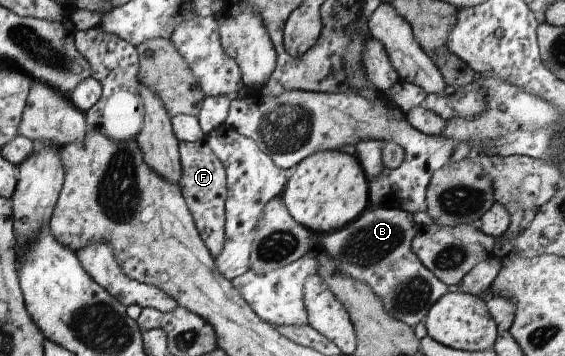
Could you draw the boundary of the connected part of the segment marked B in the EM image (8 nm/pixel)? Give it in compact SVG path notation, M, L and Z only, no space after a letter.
M371 207L342 229L320 234L321 246L338 264L338 270L365 283L382 300L391 316L410 327L419 324L434 304L452 290L412 249L415 234L424 228L415 220L415 215L398 207Z

